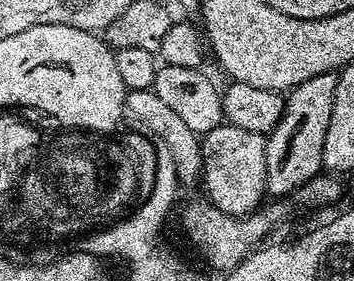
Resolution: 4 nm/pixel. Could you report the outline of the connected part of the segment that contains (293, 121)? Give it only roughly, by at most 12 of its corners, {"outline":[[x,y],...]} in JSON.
{"outline":[[338,74],[286,92],[265,135],[268,196],[324,170]]}

